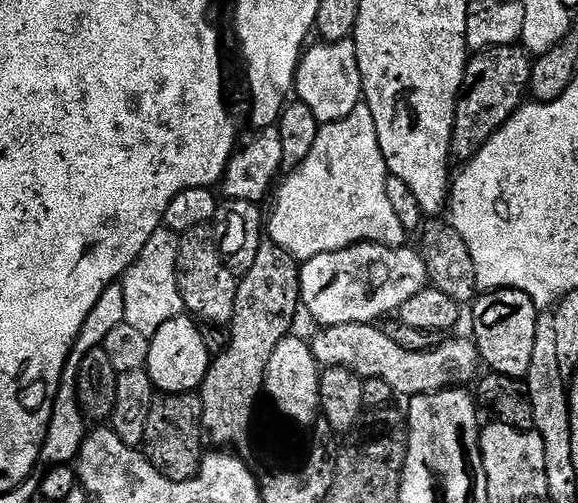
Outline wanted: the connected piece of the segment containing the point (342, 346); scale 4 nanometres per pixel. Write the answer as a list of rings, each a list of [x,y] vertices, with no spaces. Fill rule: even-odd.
[[[365,322],[327,326],[318,333],[322,334],[312,338],[312,349],[319,367],[342,366],[362,380],[379,378],[393,388],[398,396],[433,394],[436,390],[462,388],[470,384],[466,382],[473,383],[480,374],[480,351],[469,337],[450,336],[431,350],[410,352],[400,348],[395,341],[388,340],[377,325]]]

